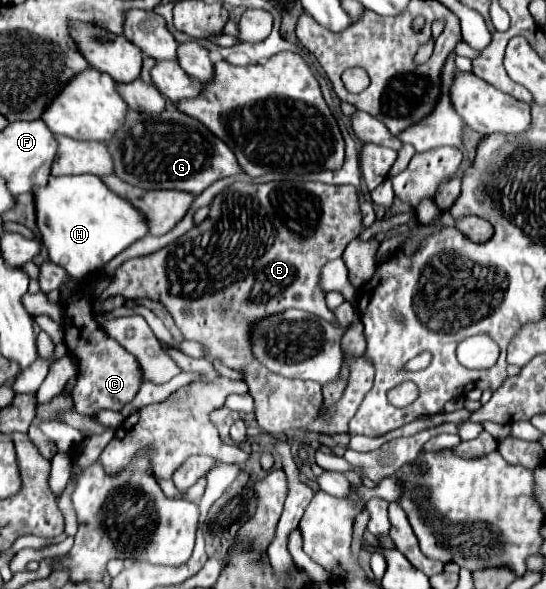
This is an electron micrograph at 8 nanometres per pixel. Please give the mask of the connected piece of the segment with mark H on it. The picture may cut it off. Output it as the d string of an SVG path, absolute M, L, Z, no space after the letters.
M90 174L58 176L58 178L50 176L48 182L40 188L34 188L32 194L34 194L36 226L40 232L40 240L42 240L44 248L48 250L50 260L54 260L54 264L62 266L74 282L80 280L82 276L98 270L100 266L108 264L116 254L120 254L132 242L136 242L138 238L148 234L146 218L134 206L130 206L128 200L124 200L118 194L114 194L112 190L108 190L106 184L98 176L90 176Z

